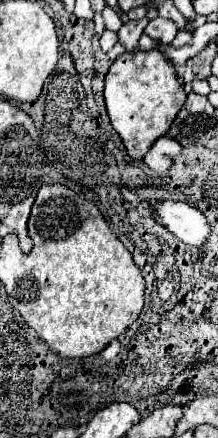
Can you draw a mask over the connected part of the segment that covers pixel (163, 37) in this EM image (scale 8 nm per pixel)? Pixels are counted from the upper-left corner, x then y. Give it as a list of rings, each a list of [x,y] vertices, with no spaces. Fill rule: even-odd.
[[[157,17],[146,25],[144,33],[162,45],[169,45],[175,38],[178,29],[173,21]]]

